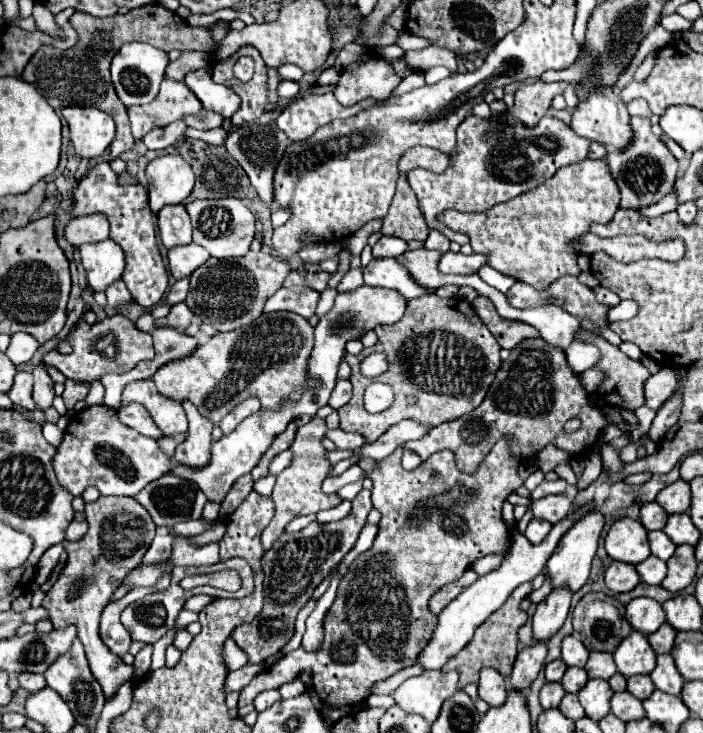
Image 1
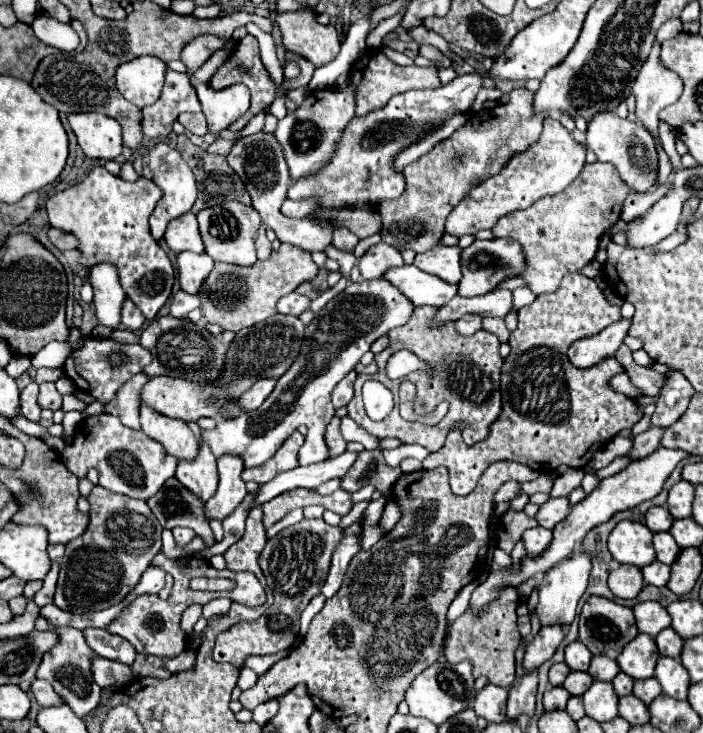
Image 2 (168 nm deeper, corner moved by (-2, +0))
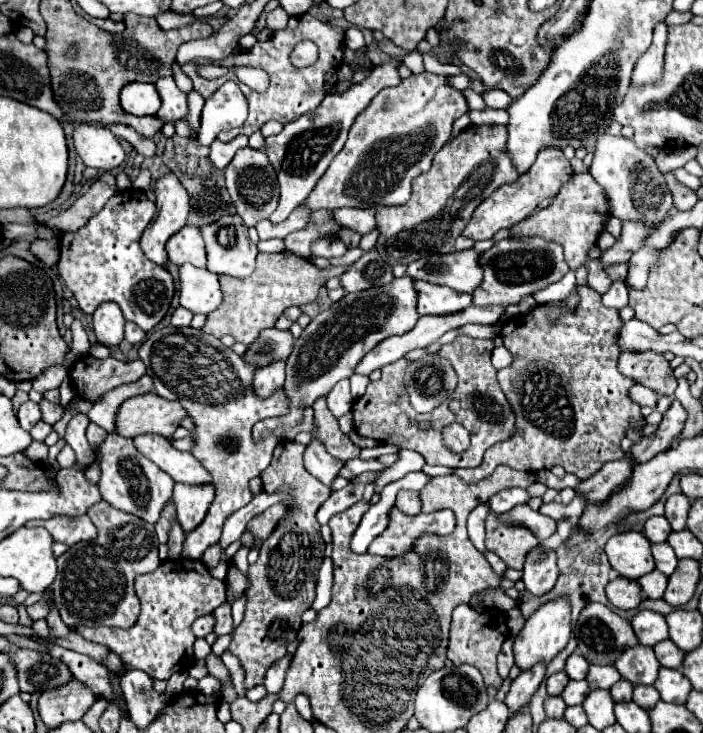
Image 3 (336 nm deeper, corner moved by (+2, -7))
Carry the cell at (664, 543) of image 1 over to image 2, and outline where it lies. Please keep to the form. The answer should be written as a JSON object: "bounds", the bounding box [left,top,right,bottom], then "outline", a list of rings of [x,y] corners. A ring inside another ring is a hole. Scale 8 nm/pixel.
{"bounds":[654,532,680,564],"outline":[[[660,532],[660,534],[654,534],[654,548],[656,548],[656,556],[662,564],[672,564],[678,554],[680,554],[680,546],[676,544],[676,540],[672,538],[670,532]]]}

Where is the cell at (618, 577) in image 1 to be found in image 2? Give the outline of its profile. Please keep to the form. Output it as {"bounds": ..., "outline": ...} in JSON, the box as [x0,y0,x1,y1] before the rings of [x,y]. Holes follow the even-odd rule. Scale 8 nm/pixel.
{"bounds":[608,566,644,598],"outline":[[[620,566],[618,570],[610,572],[608,586],[616,598],[636,598],[644,588],[642,572],[636,566]]]}

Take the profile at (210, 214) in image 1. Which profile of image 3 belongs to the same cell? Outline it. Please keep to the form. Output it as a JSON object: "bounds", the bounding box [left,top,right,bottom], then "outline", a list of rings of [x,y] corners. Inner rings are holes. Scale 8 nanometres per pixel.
{"bounds":[200,215,258,277],"outline":[[[222,215],[216,223],[200,227],[204,243],[206,243],[206,269],[212,273],[226,273],[232,277],[248,277],[254,271],[254,261],[258,255],[256,245],[248,237],[248,227],[240,219],[240,215]]]}

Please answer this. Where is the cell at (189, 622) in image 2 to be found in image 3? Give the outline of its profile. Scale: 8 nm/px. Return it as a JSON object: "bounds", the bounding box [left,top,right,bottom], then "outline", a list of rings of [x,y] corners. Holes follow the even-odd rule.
{"bounds":[192,615,214,637],"outline":[[[204,615],[204,617],[200,617],[200,619],[196,619],[196,621],[192,623],[192,633],[194,633],[196,637],[206,637],[206,635],[212,631],[212,625],[214,625],[214,617]]]}

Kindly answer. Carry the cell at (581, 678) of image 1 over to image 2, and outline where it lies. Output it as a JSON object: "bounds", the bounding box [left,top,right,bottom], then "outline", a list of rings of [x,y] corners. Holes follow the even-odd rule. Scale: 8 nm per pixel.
{"bounds":[564,672,592,696],"outline":[[[570,672],[566,682],[564,682],[564,688],[572,694],[572,696],[582,696],[590,684],[592,684],[592,676],[588,672]]]}

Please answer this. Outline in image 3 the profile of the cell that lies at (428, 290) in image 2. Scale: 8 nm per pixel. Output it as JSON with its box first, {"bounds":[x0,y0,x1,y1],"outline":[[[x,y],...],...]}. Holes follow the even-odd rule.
{"bounds":[412,279,472,315],"outline":[[[412,279],[418,295],[418,313],[420,315],[444,315],[462,311],[472,305],[472,297],[468,293],[458,293],[444,285],[434,285],[428,281]]]}

